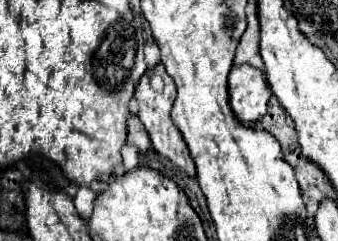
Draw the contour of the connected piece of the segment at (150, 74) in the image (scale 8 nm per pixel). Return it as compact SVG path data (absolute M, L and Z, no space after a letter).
M157 64L155 68L147 70L137 88L135 88L135 98L139 102L139 120L143 122L143 126L147 128L149 136L151 136L151 142L153 142L153 148L161 154L161 156L167 156L177 168L181 170L187 170L187 174L195 176L195 164L191 160L191 154L187 152L187 144L183 144L183 136L179 132L179 128L175 128L173 120L171 120L171 106L175 102L175 84L173 80L167 76L165 72L165 66L163 64Z

